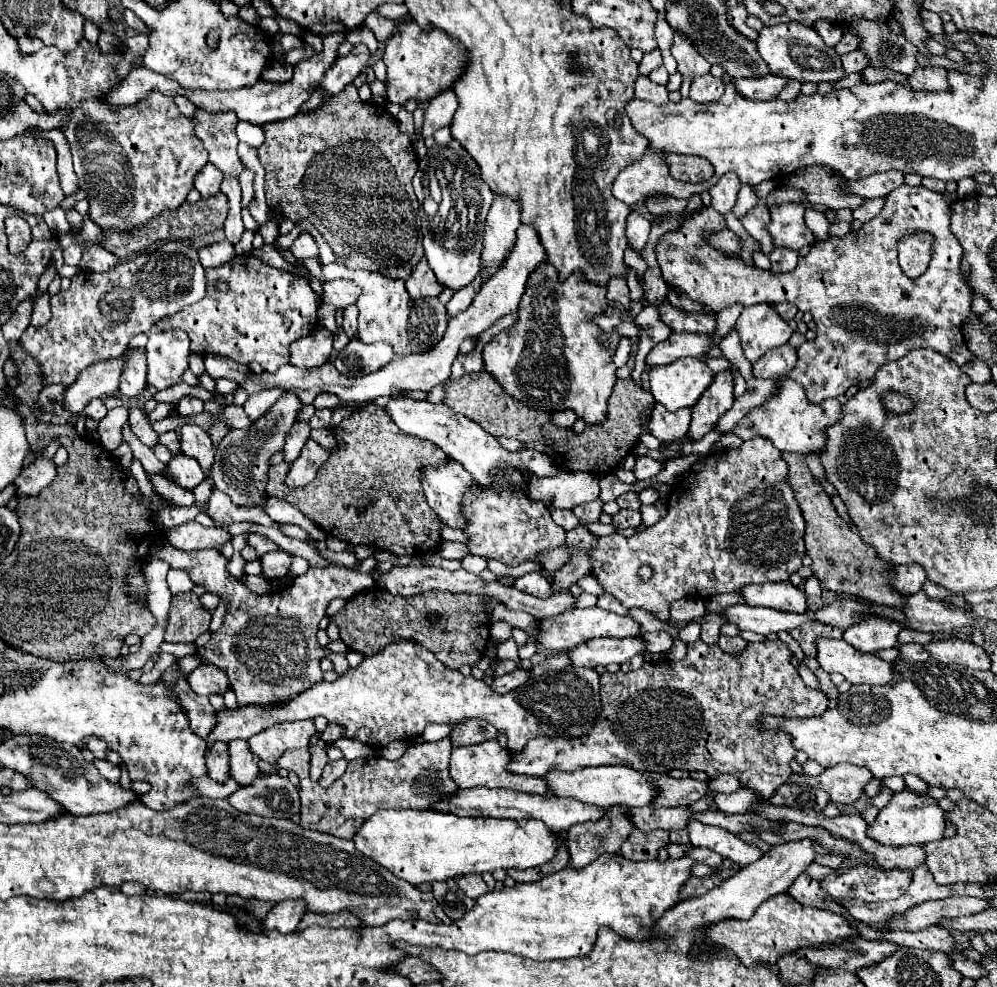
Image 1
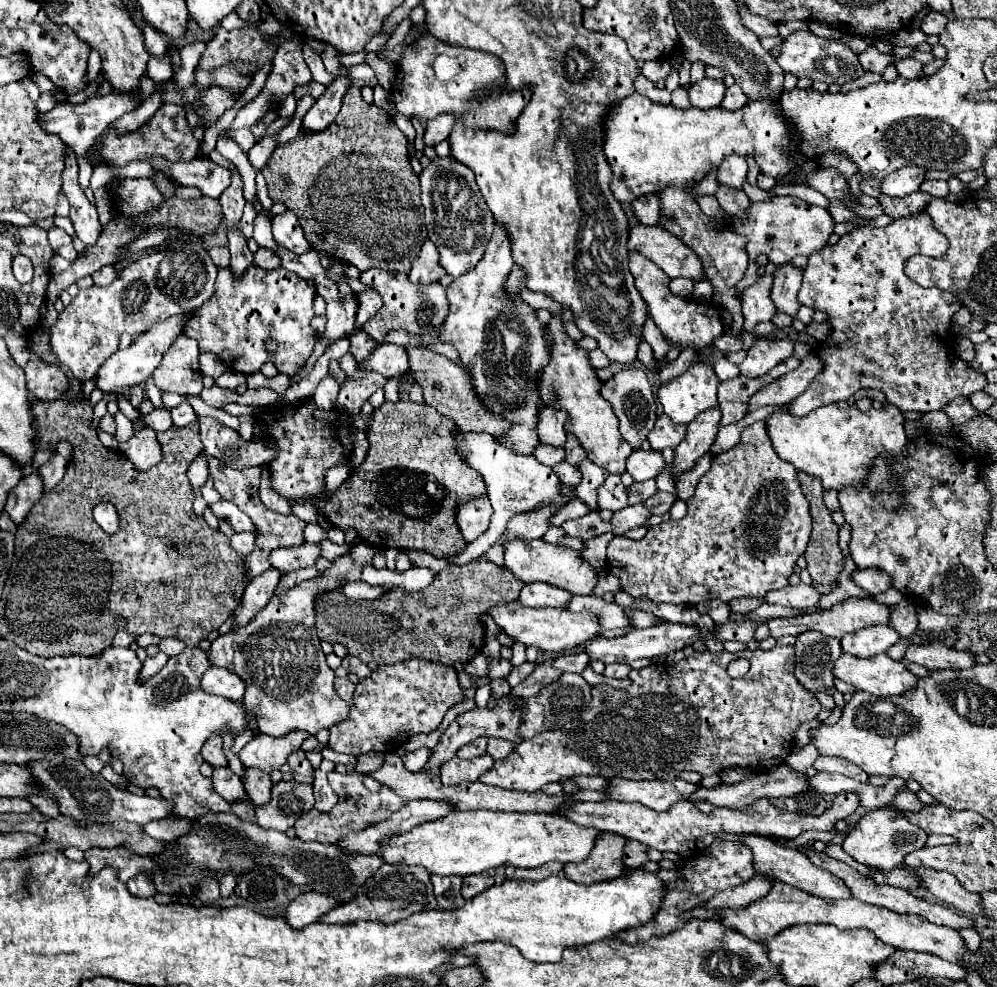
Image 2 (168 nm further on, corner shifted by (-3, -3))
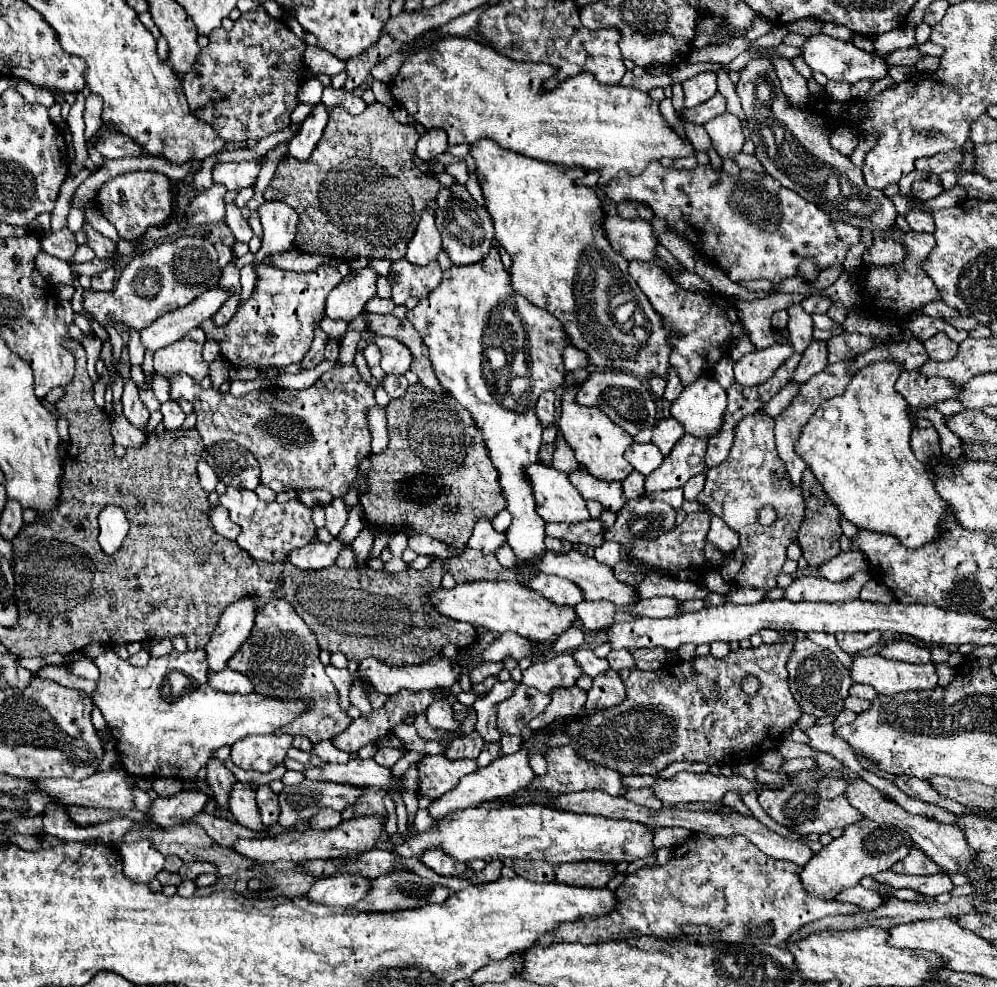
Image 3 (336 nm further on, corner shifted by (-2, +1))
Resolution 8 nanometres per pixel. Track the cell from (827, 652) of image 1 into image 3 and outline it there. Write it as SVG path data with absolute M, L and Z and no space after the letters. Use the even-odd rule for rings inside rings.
M853 656L851 668L853 682L863 682L873 686L879 694L893 696L899 692L933 690L937 686L935 664L907 664L897 660L887 660L881 656L859 658Z

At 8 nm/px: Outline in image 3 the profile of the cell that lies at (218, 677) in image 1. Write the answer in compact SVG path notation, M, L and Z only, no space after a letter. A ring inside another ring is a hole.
M229 668L209 674L209 684L215 690L227 692L227 694L251 694L253 692L253 684L243 674L229 670Z

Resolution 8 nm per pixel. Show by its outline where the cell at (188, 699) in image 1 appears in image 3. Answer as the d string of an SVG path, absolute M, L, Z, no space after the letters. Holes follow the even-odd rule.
M211 758L207 764L207 782L211 786L213 798L217 802L219 808L229 810L227 808L227 798L231 794L231 786L237 782L237 778L223 766L223 760L215 760Z

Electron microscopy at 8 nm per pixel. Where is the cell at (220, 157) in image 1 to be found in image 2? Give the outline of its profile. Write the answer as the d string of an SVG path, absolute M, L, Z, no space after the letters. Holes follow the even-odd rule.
M232 170L232 184L220 196L220 204L222 204L226 226L234 226L234 224L240 226L242 208L244 208L246 200L242 196L242 178L240 178L238 170Z

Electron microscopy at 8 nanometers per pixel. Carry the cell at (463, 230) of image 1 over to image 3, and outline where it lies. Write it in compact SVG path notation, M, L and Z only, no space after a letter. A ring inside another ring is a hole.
M455 184L453 188L441 188L437 194L437 228L443 236L443 250L449 254L451 262L457 266L475 264L483 260L491 250L493 240L493 222L491 216L471 198L465 186Z

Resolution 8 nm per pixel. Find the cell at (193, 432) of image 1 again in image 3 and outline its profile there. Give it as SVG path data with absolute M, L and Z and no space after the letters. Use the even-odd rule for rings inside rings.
M227 488L223 496L219 496L219 502L229 510L231 520L241 526L241 534L237 544L255 560L265 562L285 562L287 554L291 550L303 548L309 544L311 536L315 534L315 524L311 520L311 510L299 502L291 500L287 504L279 502L261 502L255 492L251 490L239 490L239 488Z

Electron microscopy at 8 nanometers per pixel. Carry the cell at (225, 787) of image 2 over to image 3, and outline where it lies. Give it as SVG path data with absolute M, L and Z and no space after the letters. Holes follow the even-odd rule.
M237 782L233 792L231 792L229 806L231 806L233 818L241 826L245 826L245 828L249 828L253 832L265 832L265 826L263 826L263 822L259 818L259 808L257 808L257 802L255 802L255 792L251 790L251 786Z

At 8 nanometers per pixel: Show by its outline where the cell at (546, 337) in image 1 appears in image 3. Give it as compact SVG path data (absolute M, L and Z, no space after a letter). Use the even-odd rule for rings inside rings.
M577 386L563 390L563 412L559 420L559 432L567 440L567 444L573 448L577 462L595 478L599 480L625 480L633 466L623 458L625 448L633 442L633 438L619 426L615 426L609 418L603 416L599 408L587 408L575 404Z

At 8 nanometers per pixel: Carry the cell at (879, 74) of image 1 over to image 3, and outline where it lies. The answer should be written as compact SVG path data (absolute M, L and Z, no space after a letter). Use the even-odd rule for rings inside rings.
M829 80L825 84L825 92L831 100L835 102L849 102L851 100L851 84L847 82L835 82L835 80Z

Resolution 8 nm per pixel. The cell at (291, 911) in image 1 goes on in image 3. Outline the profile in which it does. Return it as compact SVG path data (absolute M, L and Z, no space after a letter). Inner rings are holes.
M335 874L315 882L307 894L313 902L329 906L353 906L371 890L371 878L359 874Z

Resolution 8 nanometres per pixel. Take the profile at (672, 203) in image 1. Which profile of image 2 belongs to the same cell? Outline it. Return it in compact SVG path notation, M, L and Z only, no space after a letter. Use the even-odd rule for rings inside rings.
M646 194L646 196L640 196L632 202L632 210L634 214L640 218L642 224L648 224L648 226L654 226L660 218L660 202L658 202L658 194Z

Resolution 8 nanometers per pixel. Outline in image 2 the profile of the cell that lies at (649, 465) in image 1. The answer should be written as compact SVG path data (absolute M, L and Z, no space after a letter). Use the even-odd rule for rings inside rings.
M634 450L628 456L626 462L626 472L636 480L636 482L644 482L650 478L656 478L658 472L664 468L664 458L660 452L646 452L646 450Z

